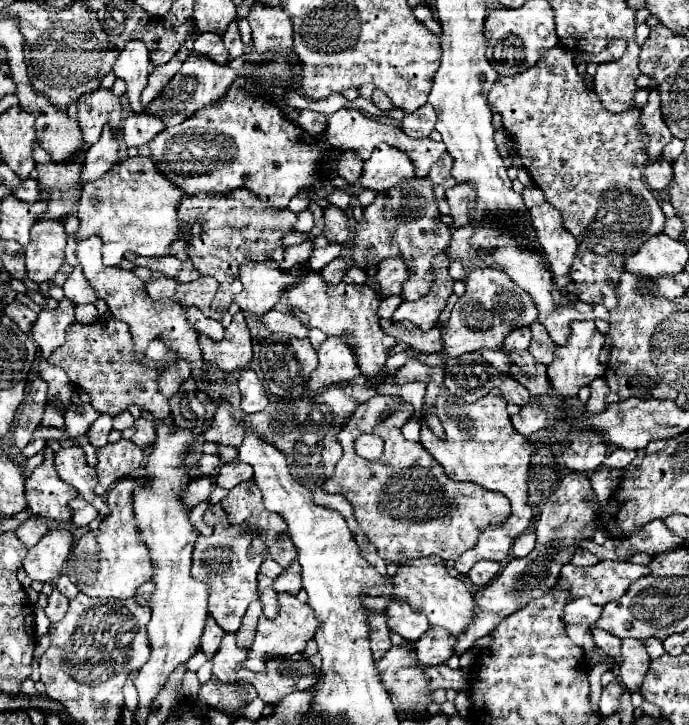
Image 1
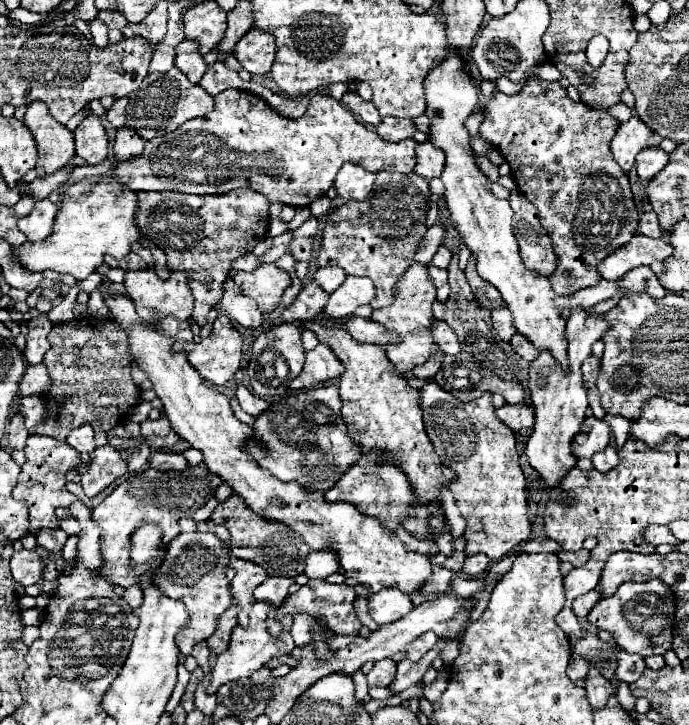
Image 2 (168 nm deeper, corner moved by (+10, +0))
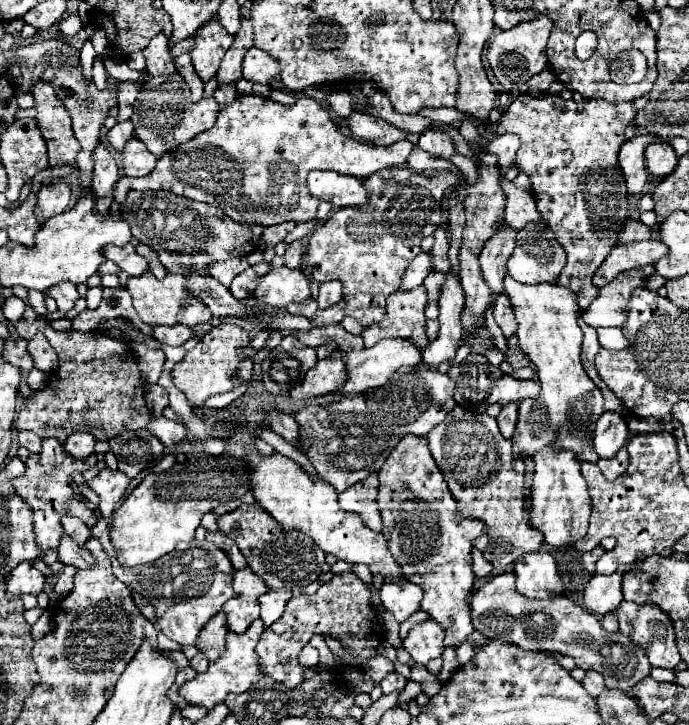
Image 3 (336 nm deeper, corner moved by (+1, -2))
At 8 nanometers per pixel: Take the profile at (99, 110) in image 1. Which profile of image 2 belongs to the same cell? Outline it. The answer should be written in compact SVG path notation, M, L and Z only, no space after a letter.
M86 109L86 117L74 131L76 137L76 155L80 155L86 163L96 165L106 159L108 155L108 137L102 125L102 119L90 109Z

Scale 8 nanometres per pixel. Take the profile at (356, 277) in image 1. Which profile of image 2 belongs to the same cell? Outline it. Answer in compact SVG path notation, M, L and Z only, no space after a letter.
M324 267L324 269L318 269L314 273L314 281L328 293L336 291L346 279L346 271L342 271L340 267Z

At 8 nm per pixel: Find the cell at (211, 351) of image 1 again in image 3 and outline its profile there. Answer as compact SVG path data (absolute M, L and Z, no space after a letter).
M221 323L211 329L211 333L207 333L191 351L187 351L185 359L173 367L173 383L181 393L185 393L191 409L199 409L207 397L227 393L251 379L255 351L251 353L249 347L251 341L245 329L231 323Z

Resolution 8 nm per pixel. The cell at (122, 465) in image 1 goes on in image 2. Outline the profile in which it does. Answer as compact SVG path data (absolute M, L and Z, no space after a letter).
M104 445L94 451L92 465L82 475L80 483L84 487L84 493L88 497L94 497L112 481L116 481L126 473L128 473L128 461L122 457L122 453L112 445Z

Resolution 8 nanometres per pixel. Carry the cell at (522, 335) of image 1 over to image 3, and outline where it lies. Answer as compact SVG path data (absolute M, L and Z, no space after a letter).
M505 293L497 295L497 299L495 299L493 317L495 317L495 321L501 327L501 331L503 331L505 337L515 335L515 313L513 313L511 301L509 301L509 297Z

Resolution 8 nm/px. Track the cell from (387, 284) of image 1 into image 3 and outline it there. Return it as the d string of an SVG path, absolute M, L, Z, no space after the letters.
M341 301L341 303L337 303L337 305L333 305L333 307L325 309L325 311L315 313L315 317L311 321L315 321L315 325L321 325L321 327L335 325L335 323L339 323L343 319L343 307L345 307L345 303Z

